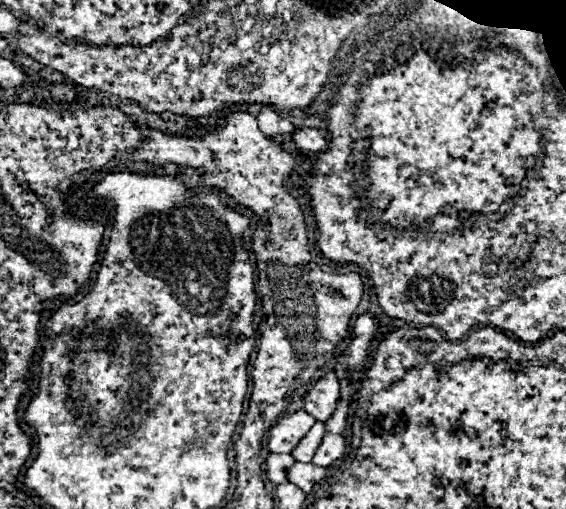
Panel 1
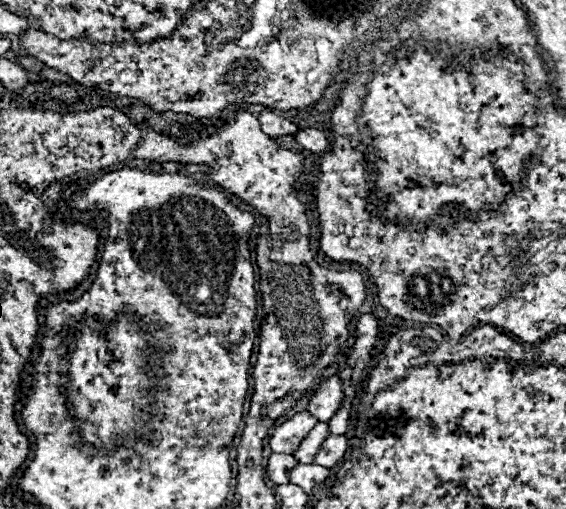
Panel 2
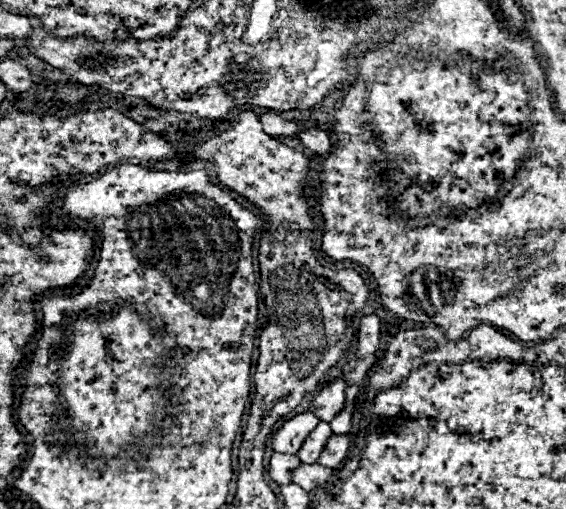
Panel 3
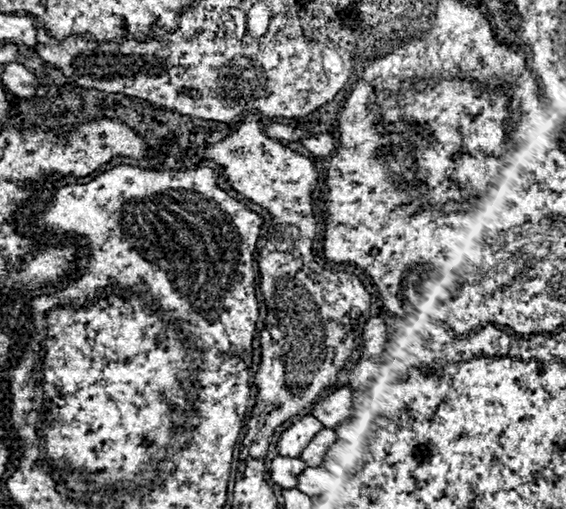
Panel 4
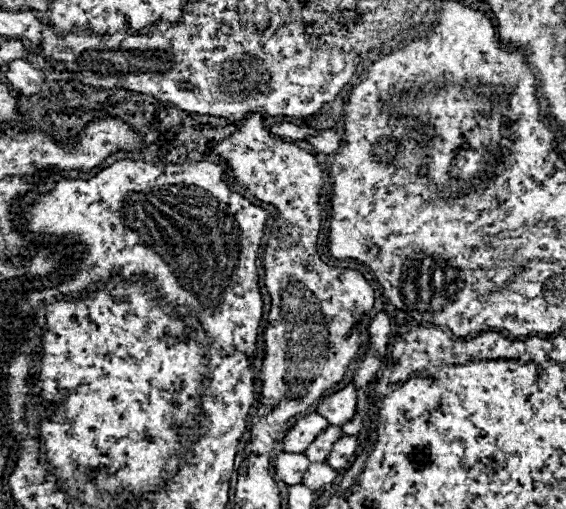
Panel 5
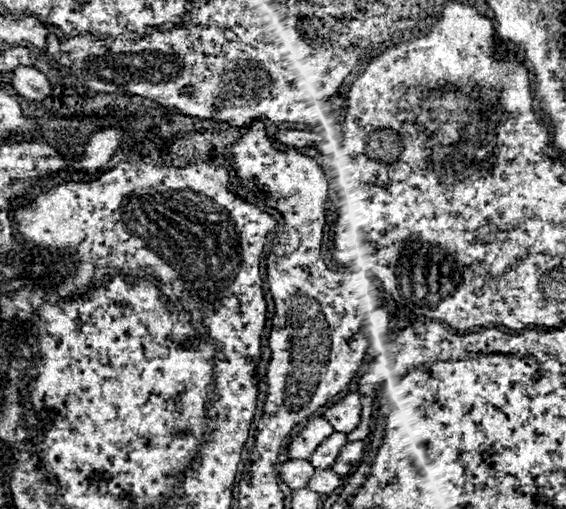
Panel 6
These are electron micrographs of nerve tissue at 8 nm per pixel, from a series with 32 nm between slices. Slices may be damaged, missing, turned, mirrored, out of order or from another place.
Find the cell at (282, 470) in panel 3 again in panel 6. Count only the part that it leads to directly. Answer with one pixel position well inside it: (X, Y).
(296, 474)

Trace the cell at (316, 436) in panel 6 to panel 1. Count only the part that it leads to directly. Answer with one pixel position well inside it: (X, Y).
(286, 436)

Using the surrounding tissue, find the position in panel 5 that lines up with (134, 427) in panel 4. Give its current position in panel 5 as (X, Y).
(136, 424)

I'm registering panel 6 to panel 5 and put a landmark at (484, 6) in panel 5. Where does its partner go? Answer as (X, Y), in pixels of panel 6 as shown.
(482, 0)

